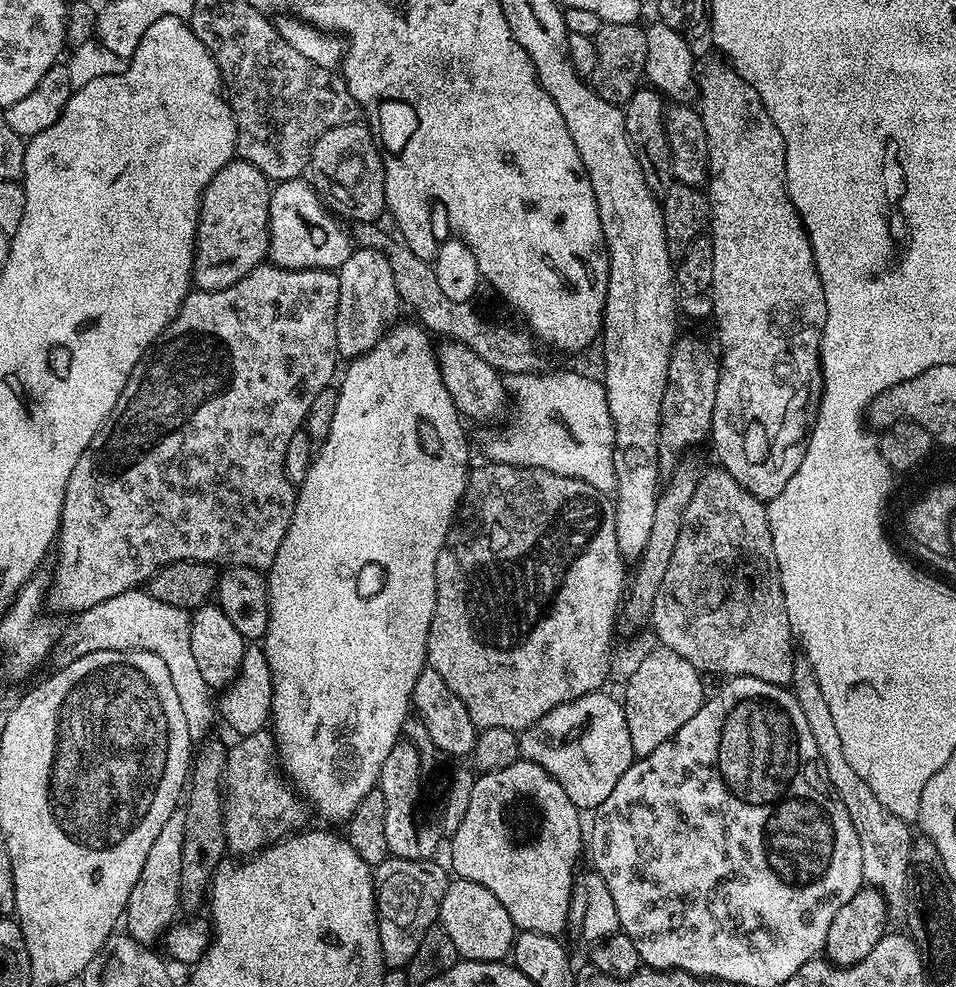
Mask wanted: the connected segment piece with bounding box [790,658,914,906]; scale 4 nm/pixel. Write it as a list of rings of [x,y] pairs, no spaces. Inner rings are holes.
[[[797,658],[794,662],[794,674],[790,685],[791,692],[798,698],[798,706],[802,706],[802,714],[806,714],[806,723],[814,733],[814,742],[818,745],[818,752],[826,766],[828,781],[832,784],[832,791],[844,806],[846,814],[850,814],[850,822],[854,822],[854,830],[858,830],[858,842],[862,842],[862,874],[864,884],[871,886],[884,897],[889,905],[903,905],[906,900],[906,889],[908,887],[908,863],[910,862],[910,846],[914,839],[914,832],[911,832],[909,821],[898,818],[874,798],[874,790],[858,778],[854,771],[854,766],[850,766],[850,761],[846,759],[846,753],[842,751],[842,741],[838,734],[838,729],[834,727],[834,718],[830,714],[830,706],[826,706],[826,698],[822,695],[822,690],[818,686],[818,678],[814,678],[810,662],[803,658]]]

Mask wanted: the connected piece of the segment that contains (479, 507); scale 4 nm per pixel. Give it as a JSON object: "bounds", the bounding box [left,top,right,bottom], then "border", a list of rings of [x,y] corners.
{"bounds":[427,462,626,734],"border":[[[484,462],[481,468],[473,467],[468,477],[468,485],[464,491],[464,497],[460,499],[460,510],[456,514],[456,519],[448,532],[448,537],[442,546],[442,550],[438,554],[438,562],[436,563],[436,605],[434,606],[434,618],[430,622],[430,630],[428,631],[427,667],[434,669],[442,677],[442,682],[446,682],[446,686],[450,686],[450,690],[454,690],[454,694],[458,698],[462,698],[462,706],[466,706],[466,714],[470,714],[470,718],[476,723],[477,729],[483,730],[493,728],[494,726],[502,726],[506,730],[517,734],[523,732],[524,729],[529,728],[534,722],[538,722],[538,718],[542,718],[542,714],[554,710],[574,698],[582,698],[586,694],[601,691],[605,687],[604,679],[610,676],[610,665],[614,655],[612,630],[616,626],[616,616],[618,620],[618,613],[622,608],[622,597],[626,592],[626,572],[624,576],[624,567],[626,567],[625,558],[618,550],[616,509],[613,501],[605,493],[594,490],[594,486],[590,486],[584,480],[566,478],[565,476],[559,476],[541,468],[520,468],[517,464],[497,464],[495,462]]]}

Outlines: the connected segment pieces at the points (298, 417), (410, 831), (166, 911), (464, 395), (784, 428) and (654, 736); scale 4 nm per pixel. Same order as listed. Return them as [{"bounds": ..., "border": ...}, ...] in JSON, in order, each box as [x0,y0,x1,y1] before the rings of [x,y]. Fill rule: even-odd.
[{"bounds":[46,262,340,614],"border":[[[271,262],[250,270],[246,278],[234,282],[234,286],[226,286],[226,290],[189,291],[178,314],[134,366],[114,410],[100,427],[98,434],[94,434],[90,446],[82,450],[82,458],[74,462],[74,474],[70,474],[70,482],[64,495],[60,535],[54,545],[56,573],[52,576],[52,584],[50,580],[46,588],[46,604],[49,609],[52,607],[56,612],[72,612],[71,614],[85,612],[90,610],[90,606],[98,606],[98,602],[106,602],[106,598],[114,598],[123,592],[131,592],[147,585],[158,569],[183,560],[230,568],[246,566],[267,570],[272,567],[278,554],[278,546],[282,546],[282,538],[286,538],[286,530],[290,526],[292,511],[296,505],[297,489],[289,482],[284,469],[286,446],[290,446],[290,438],[301,431],[303,424],[300,423],[307,418],[312,403],[331,382],[332,375],[333,380],[337,375],[336,311],[339,293],[340,278],[335,271],[326,268],[277,268]]]},{"bounds":[378,742,441,860],"border":[[[397,742],[394,746],[394,750],[390,750],[386,762],[382,762],[378,786],[382,790],[383,796],[386,798],[386,846],[388,847],[389,853],[398,858],[430,860],[437,855],[435,853],[436,847],[440,844],[441,833],[439,831],[437,831],[438,833],[423,832],[423,830],[420,829],[420,771],[422,771],[420,755],[411,742]]]},{"bounds":[123,806,186,946],"border":[[[178,806],[166,818],[162,830],[154,838],[154,843],[146,853],[146,863],[142,866],[142,874],[138,874],[138,882],[134,882],[134,890],[130,890],[130,898],[124,907],[123,923],[128,923],[127,935],[145,946],[152,946],[163,937],[177,919],[176,912],[181,911],[180,887],[182,886],[182,842],[186,839],[186,814],[183,807]]]},{"bounds":[434,340,510,424],"border":[[[444,340],[435,345],[434,351],[446,394],[450,394],[454,406],[465,421],[488,424],[503,414],[504,407],[509,407],[510,397],[505,377],[494,366],[482,362],[482,358],[478,358],[478,354],[474,354],[465,344]]]},{"bounds":[698,66,826,502],"border":[[[731,66],[712,68],[708,77],[701,79],[698,84],[698,111],[702,122],[706,122],[706,138],[710,146],[708,159],[708,174],[706,181],[706,195],[710,205],[710,235],[714,246],[714,306],[712,316],[716,320],[716,328],[720,331],[720,377],[716,387],[716,405],[712,415],[712,430],[710,445],[716,451],[719,467],[726,469],[742,487],[750,494],[765,502],[773,500],[782,490],[786,490],[786,482],[794,478],[794,470],[804,457],[804,443],[810,431],[810,413],[819,405],[820,394],[824,386],[824,378],[820,375],[820,339],[824,333],[826,322],[826,298],[822,290],[820,275],[814,262],[812,247],[808,235],[804,233],[804,224],[800,221],[796,208],[788,197],[788,183],[786,182],[786,146],[778,126],[766,114],[762,106],[762,98],[735,72]]]},{"bounds":[622,646,706,757],"border":[[[656,646],[646,654],[638,670],[623,685],[622,695],[626,726],[630,726],[630,744],[637,757],[654,754],[662,742],[674,738],[674,734],[698,714],[706,699],[704,684],[700,680],[703,680],[702,673],[690,666],[686,658],[674,654],[674,650]]]}]

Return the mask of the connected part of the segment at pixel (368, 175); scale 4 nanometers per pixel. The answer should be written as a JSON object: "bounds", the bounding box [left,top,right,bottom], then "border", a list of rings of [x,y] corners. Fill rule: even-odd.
{"bounds":[307,122,385,224],"border":[[[357,122],[326,130],[314,142],[307,171],[312,172],[312,187],[333,213],[349,216],[356,224],[371,224],[385,215],[384,158],[371,127]]]}

